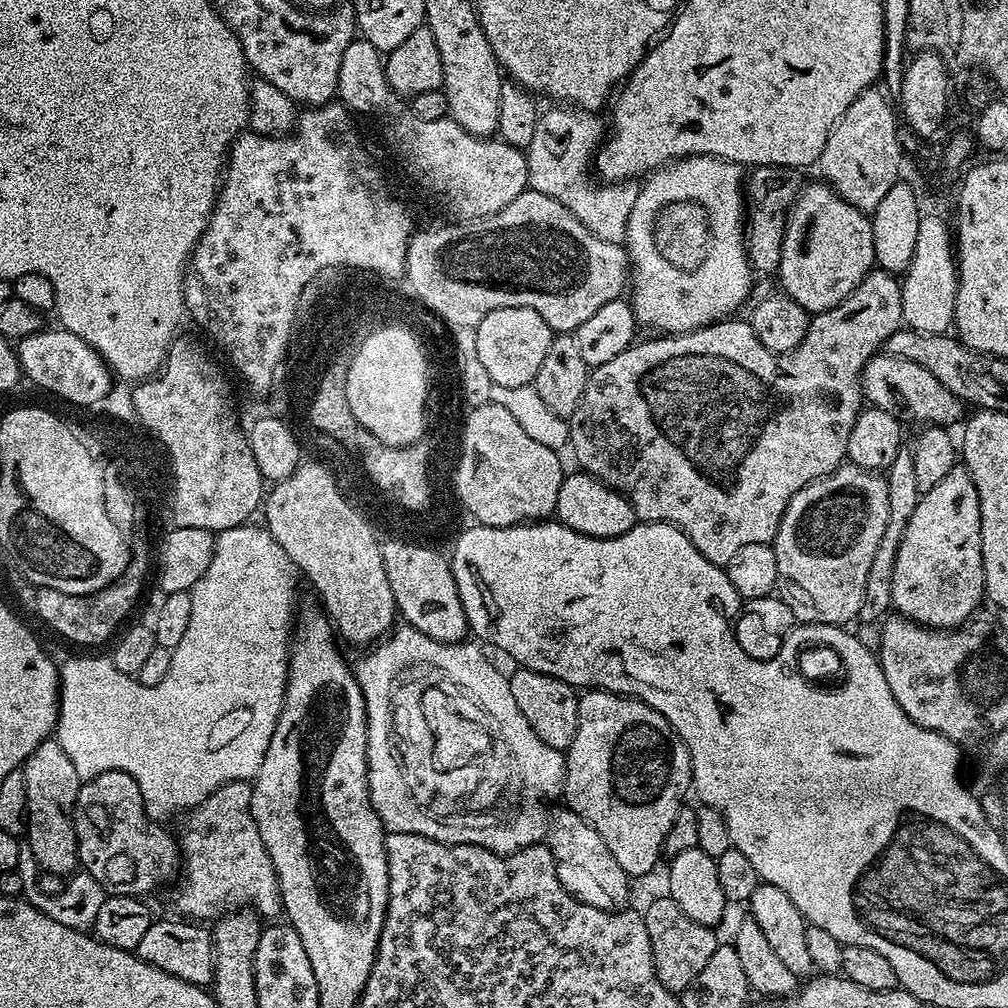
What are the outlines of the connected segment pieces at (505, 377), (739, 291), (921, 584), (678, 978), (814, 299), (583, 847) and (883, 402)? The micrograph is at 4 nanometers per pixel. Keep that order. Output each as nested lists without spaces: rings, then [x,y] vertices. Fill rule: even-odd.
[[[522,306],[490,310],[486,318],[476,325],[475,332],[479,361],[493,385],[504,387],[526,387],[535,381],[538,366],[542,366],[542,358],[546,358],[546,350],[550,350],[554,335],[542,314],[534,314],[534,310],[526,310]]]
[[[686,156],[682,160],[673,160],[667,166],[656,169],[655,172],[651,173],[640,184],[640,193],[638,198],[634,202],[634,210],[630,210],[630,218],[628,219],[628,225],[626,226],[626,234],[622,241],[623,247],[628,250],[628,263],[630,265],[630,305],[633,314],[636,316],[637,325],[644,326],[644,324],[649,324],[652,328],[657,328],[657,333],[660,334],[683,334],[685,332],[693,332],[699,328],[704,328],[708,324],[715,324],[718,320],[727,320],[744,304],[744,299],[752,292],[752,276],[754,277],[754,269],[751,262],[748,260],[748,246],[746,243],[746,172],[743,167],[729,160],[720,160],[716,156]]]
[[[957,466],[932,488],[921,495],[914,514],[906,523],[898,546],[897,558],[893,568],[892,605],[899,615],[927,628],[956,628],[965,620],[973,619],[976,607],[985,603],[984,563],[982,562],[982,526],[978,490],[968,469]]]
[[[661,894],[657,900],[652,900],[648,904],[648,909],[643,909],[644,925],[646,934],[650,934],[650,950],[654,958],[654,970],[657,978],[672,992],[679,994],[702,974],[702,966],[706,966],[710,954],[714,954],[718,937],[712,928],[702,926],[694,922],[694,918],[686,918],[682,910],[667,894]]]
[[[827,182],[805,183],[800,190],[796,205],[788,213],[788,225],[782,242],[782,258],[778,279],[783,295],[794,298],[809,314],[825,312],[838,306],[855,290],[876,264],[874,234],[869,213],[850,206]]]
[[[560,806],[556,813],[553,811],[549,815],[546,847],[556,859],[556,873],[562,886],[575,900],[607,912],[623,909],[627,905],[624,903],[628,900],[630,877],[622,870],[622,866],[618,866],[618,861],[614,854],[610,854],[606,842],[602,842],[598,830],[578,818],[571,808]]]
[[[887,354],[871,356],[864,367],[862,396],[873,408],[894,412],[905,421],[921,420],[924,426],[952,426],[960,415],[965,415],[965,405],[960,399],[950,394],[950,390],[946,390],[926,366],[918,366],[918,362],[910,362],[910,358]]]

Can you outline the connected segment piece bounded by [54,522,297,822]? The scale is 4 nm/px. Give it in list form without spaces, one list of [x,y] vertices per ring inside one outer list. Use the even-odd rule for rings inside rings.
[[[251,523],[240,524],[236,528],[226,529],[216,536],[216,549],[210,558],[210,566],[206,574],[190,590],[192,601],[190,602],[190,622],[186,625],[186,634],[182,634],[182,640],[178,646],[171,649],[170,670],[166,670],[166,678],[154,686],[146,686],[139,680],[122,674],[107,655],[104,656],[76,656],[73,660],[61,663],[58,668],[60,681],[60,702],[54,739],[60,743],[62,750],[74,764],[74,770],[78,770],[81,778],[91,778],[118,770],[130,774],[134,782],[138,784],[138,790],[144,803],[144,814],[161,822],[167,821],[167,816],[179,817],[189,810],[197,808],[214,790],[226,786],[235,780],[251,781],[260,769],[262,758],[266,752],[266,746],[270,744],[272,731],[280,717],[280,711],[284,705],[284,687],[288,681],[288,649],[290,647],[290,629],[294,624],[294,609],[296,604],[296,576],[290,558],[282,546],[274,542],[274,538],[268,533],[267,527],[251,528]]]

